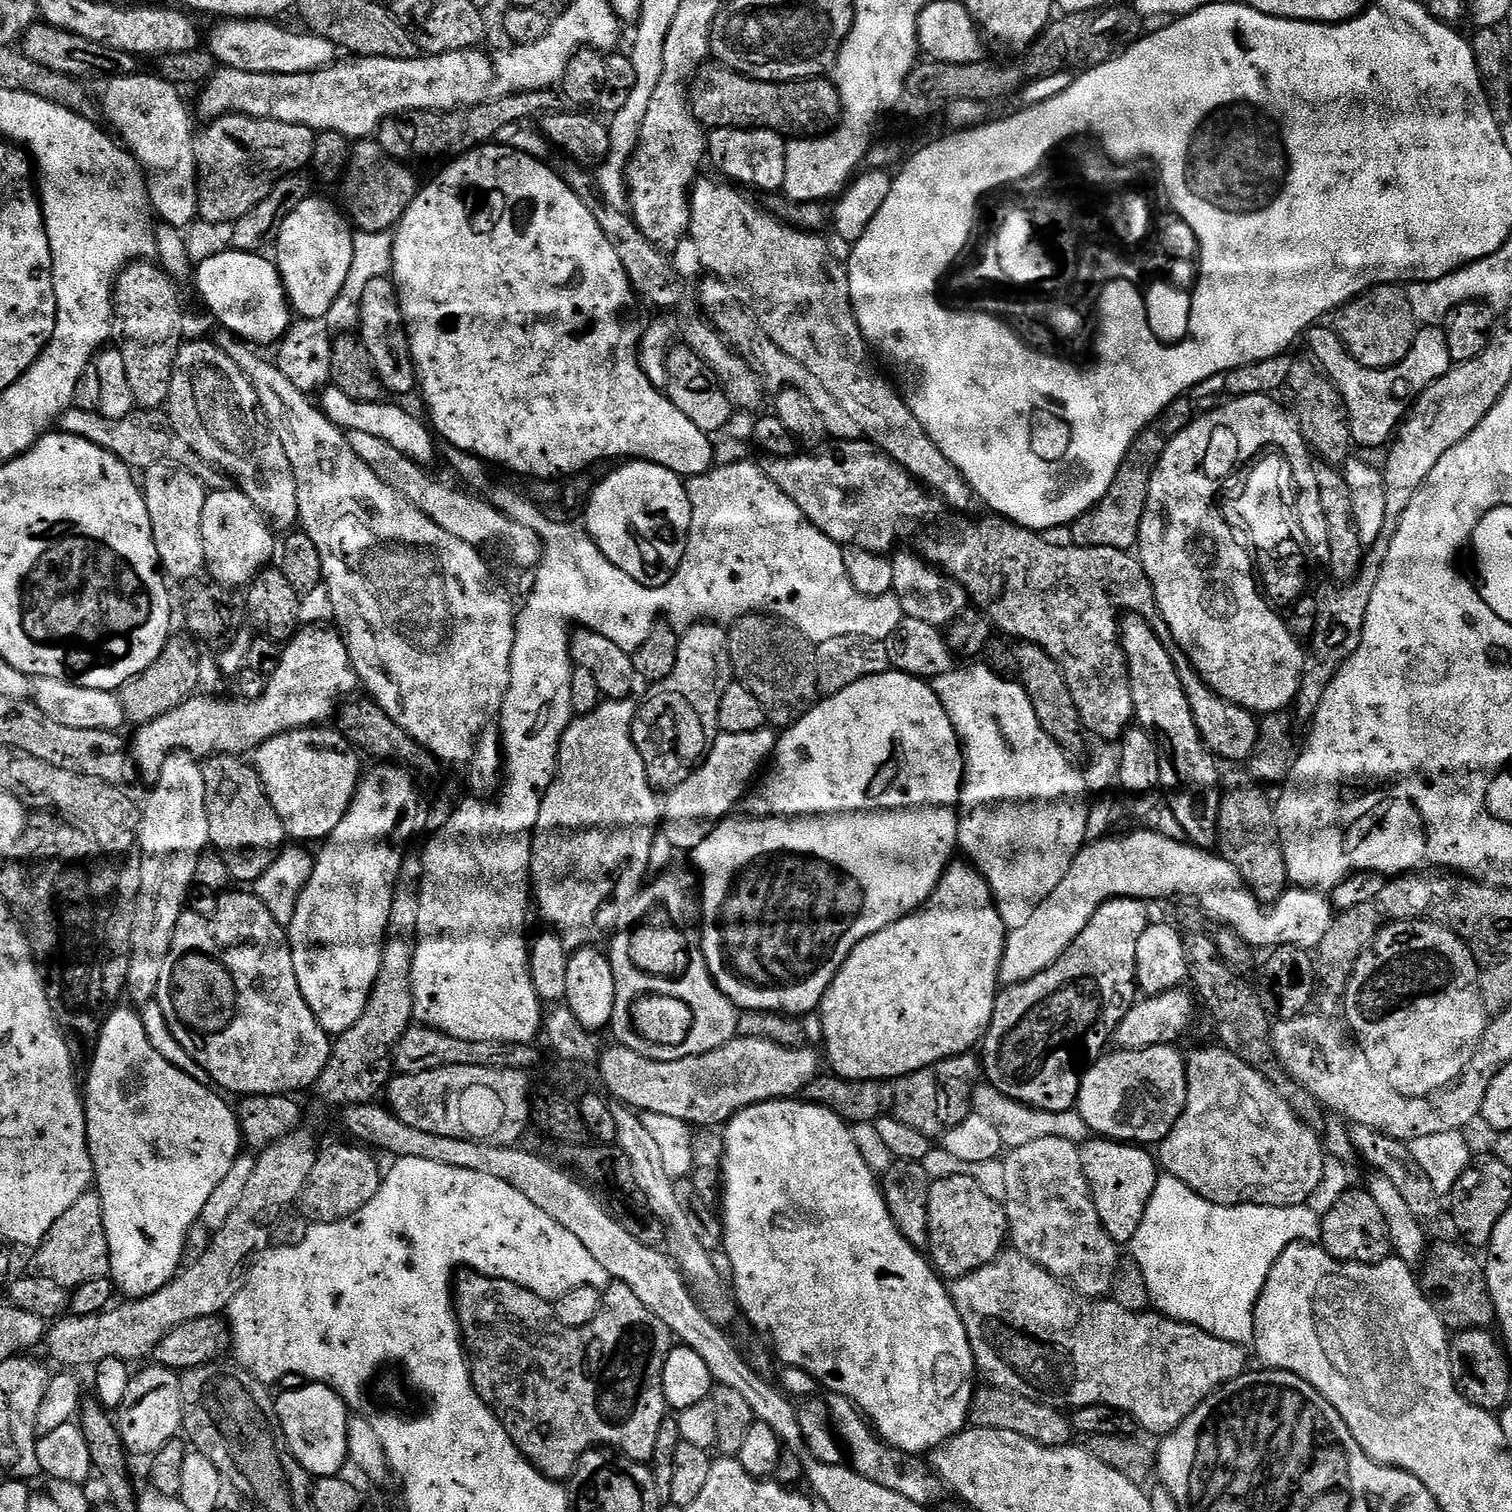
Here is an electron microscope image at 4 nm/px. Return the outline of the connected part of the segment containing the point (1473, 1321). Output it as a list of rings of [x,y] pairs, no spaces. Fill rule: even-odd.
[[[1463,1243],[1431,1245],[1418,1279],[1424,1297],[1432,1303],[1442,1318],[1445,1328],[1457,1333],[1468,1329],[1487,1329],[1496,1320],[1496,1307],[1492,1304],[1488,1279],[1484,1276],[1485,1265],[1471,1256]]]

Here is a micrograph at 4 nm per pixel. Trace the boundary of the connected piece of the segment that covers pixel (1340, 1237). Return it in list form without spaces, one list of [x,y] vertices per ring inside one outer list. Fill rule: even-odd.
[[[1355,1188],[1342,1194],[1330,1212],[1321,1219],[1319,1243],[1335,1260],[1345,1260],[1351,1264],[1381,1264],[1393,1255],[1386,1218],[1382,1218],[1378,1202],[1374,1202],[1367,1190]]]

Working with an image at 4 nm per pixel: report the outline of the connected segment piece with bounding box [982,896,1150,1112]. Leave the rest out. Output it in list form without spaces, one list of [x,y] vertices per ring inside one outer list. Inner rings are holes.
[[[1118,896],[1115,900],[1108,900],[1096,911],[1094,918],[1090,918],[1086,930],[1082,930],[1082,934],[1078,934],[1078,938],[1074,938],[1071,946],[1051,966],[1046,970],[1042,970],[1042,974],[1038,974],[1021,984],[1009,985],[997,995],[992,1021],[982,1041],[982,1049],[984,1048],[982,1067],[987,1083],[993,1084],[998,1091],[1010,1098],[1014,1098],[1023,1104],[1029,1104],[1031,1108],[1050,1110],[1051,1112],[1070,1112],[1075,1109],[1076,1095],[1080,1089],[1080,1078],[1084,1075],[1084,1069],[1090,1064],[1095,1064],[1101,1056],[1105,1055],[1106,1049],[1109,1047],[1107,1044],[1110,1044],[1110,1041],[1115,1037],[1117,1026],[1122,1022],[1122,1018],[1126,1018],[1126,1014],[1138,999],[1138,985],[1136,982],[1138,938],[1142,938],[1142,934],[1147,930],[1150,923],[1148,908],[1149,905],[1145,901],[1131,900],[1125,896]]]

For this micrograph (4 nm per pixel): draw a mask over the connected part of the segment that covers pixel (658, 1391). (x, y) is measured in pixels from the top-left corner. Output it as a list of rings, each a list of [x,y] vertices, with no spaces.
[[[461,1271],[454,1280],[454,1303],[456,1306],[456,1320],[460,1324],[460,1334],[464,1341],[464,1351],[468,1354],[468,1367],[472,1370],[472,1381],[476,1387],[476,1393],[483,1398],[486,1406],[500,1419],[500,1424],[510,1434],[514,1446],[527,1460],[536,1467],[536,1471],[548,1477],[550,1480],[564,1482],[576,1471],[576,1464],[586,1453],[593,1451],[597,1446],[607,1446],[612,1450],[619,1450],[631,1460],[641,1462],[651,1461],[655,1454],[658,1430],[669,1411],[669,1405],[663,1394],[663,1367],[666,1364],[668,1352],[674,1347],[672,1331],[630,1290],[630,1286],[619,1282],[609,1283],[603,1289],[604,1305],[600,1307],[598,1318],[581,1328],[562,1326],[558,1322],[555,1307],[549,1301],[543,1300],[538,1294],[526,1290],[523,1284],[496,1280],[493,1276],[480,1276],[476,1272]]]

